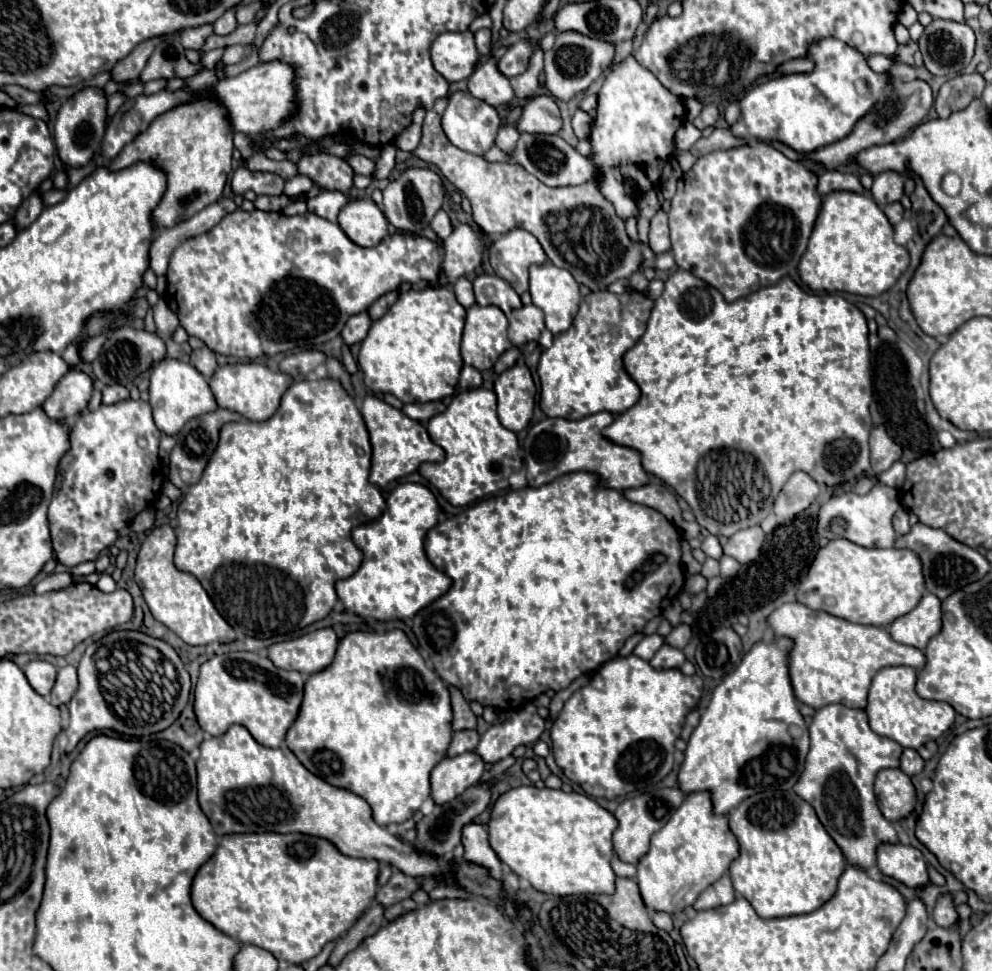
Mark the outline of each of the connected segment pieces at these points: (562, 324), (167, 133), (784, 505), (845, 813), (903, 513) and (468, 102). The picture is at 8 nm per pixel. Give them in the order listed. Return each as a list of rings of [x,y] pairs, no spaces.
[[[543,264],[529,268],[529,280],[533,304],[545,312],[547,330],[551,334],[565,332],[571,326],[581,302],[575,278],[563,268]]]
[[[213,86],[197,90],[193,100],[177,104],[157,116],[151,126],[129,142],[123,152],[111,162],[113,170],[127,168],[139,160],[155,160],[167,172],[167,192],[161,204],[153,210],[153,220],[159,228],[171,228],[205,206],[219,200],[227,184],[233,160],[233,130],[227,120],[225,106],[213,96]]]
[[[799,470],[783,486],[781,494],[775,500],[773,510],[781,518],[793,518],[813,504],[819,490],[821,490],[819,484],[813,482],[813,478],[809,478],[809,474]]]
[[[843,704],[819,708],[809,724],[809,734],[811,750],[795,792],[815,808],[821,824],[851,864],[875,866],[879,842],[897,842],[897,832],[877,806],[873,782],[879,770],[899,766],[903,748],[895,740],[875,734],[865,710],[853,710]]]
[[[899,508],[895,518],[893,518],[893,526],[895,526],[895,532],[901,536],[901,534],[907,534],[909,532],[909,512],[905,508]]]
[[[461,90],[453,92],[447,100],[449,100],[449,104],[447,104],[445,114],[443,114],[443,132],[445,132],[445,136],[457,148],[483,156],[495,144],[495,138],[497,138],[497,130],[499,130],[499,124],[501,124],[501,118],[499,118],[497,110],[491,104],[487,104],[483,100],[477,100],[469,92],[461,92]]]

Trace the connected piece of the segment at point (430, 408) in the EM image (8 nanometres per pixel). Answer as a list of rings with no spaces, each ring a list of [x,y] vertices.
[[[415,402],[415,404],[405,404],[403,406],[403,412],[413,418],[413,420],[419,420],[419,422],[427,422],[429,418],[433,418],[437,412],[439,412],[439,406],[435,402],[427,402],[427,404],[421,404],[421,402]]]

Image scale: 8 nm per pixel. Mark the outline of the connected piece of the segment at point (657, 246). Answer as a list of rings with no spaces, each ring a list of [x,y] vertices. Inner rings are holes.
[[[659,210],[653,218],[651,218],[651,228],[649,228],[649,246],[655,254],[663,254],[671,248],[671,240],[669,240],[669,226],[667,226],[667,214],[663,210]]]

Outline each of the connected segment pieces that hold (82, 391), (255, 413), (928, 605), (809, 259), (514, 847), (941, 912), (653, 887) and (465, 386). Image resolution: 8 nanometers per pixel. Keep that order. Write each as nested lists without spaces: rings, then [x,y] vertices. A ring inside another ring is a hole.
[[[71,368],[45,400],[43,410],[49,418],[67,420],[79,414],[93,394],[93,378],[79,368]]]
[[[249,362],[249,364],[227,364],[227,366],[219,366],[213,374],[213,378],[209,380],[209,386],[217,398],[217,404],[221,408],[239,412],[243,416],[247,416],[249,420],[269,420],[275,410],[279,408],[281,396],[285,394],[285,390],[293,384],[293,378],[285,372],[273,372],[261,364]]]
[[[925,594],[915,610],[897,618],[887,630],[897,642],[923,650],[941,632],[941,600],[935,594]]]
[[[831,192],[823,198],[821,212],[817,216],[813,234],[809,238],[807,252],[799,262],[799,276],[811,290],[827,290],[827,292],[849,292],[861,296],[879,296],[887,292],[897,278],[909,266],[909,252],[905,246],[895,244],[893,226],[883,210],[873,202],[869,194],[857,192]]]
[[[519,786],[499,796],[487,832],[501,862],[545,894],[613,894],[617,876],[611,868],[611,836],[617,824],[609,810],[585,794]]]
[[[941,894],[937,898],[937,904],[933,908],[933,920],[935,920],[935,924],[945,926],[945,928],[949,928],[957,922],[957,912],[953,906],[953,894]]]
[[[707,790],[685,796],[685,802],[673,818],[651,838],[649,852],[637,864],[637,884],[643,902],[651,910],[669,914],[683,912],[697,896],[721,878],[729,864],[739,856],[739,842],[729,830],[727,814],[713,812],[713,800]]]
[[[463,366],[461,370],[461,378],[459,378],[459,388],[461,390],[469,390],[469,388],[477,388],[481,386],[481,372],[475,370],[473,366]]]

